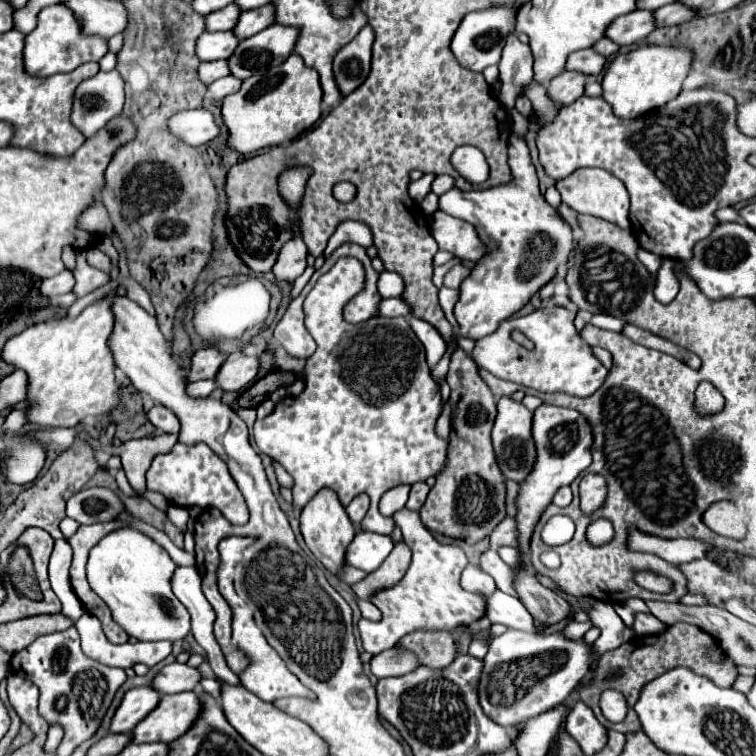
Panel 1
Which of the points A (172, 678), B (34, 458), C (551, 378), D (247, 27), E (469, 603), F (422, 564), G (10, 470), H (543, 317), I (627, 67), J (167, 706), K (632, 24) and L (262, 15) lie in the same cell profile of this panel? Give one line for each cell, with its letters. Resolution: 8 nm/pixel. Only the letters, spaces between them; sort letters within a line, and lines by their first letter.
A
B G
C H
D L
E F
I
J
K

